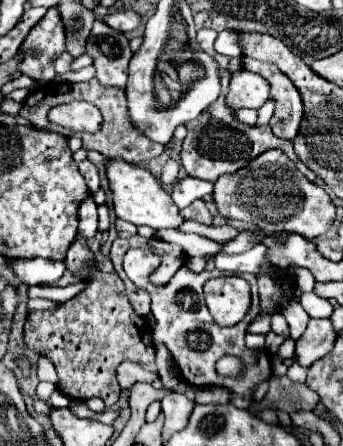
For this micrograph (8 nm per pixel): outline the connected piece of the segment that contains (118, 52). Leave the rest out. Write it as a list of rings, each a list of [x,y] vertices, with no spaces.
[[[95,20],[85,52],[93,58],[93,66],[97,70],[95,78],[103,86],[125,88],[127,64],[133,52],[123,32],[109,28],[103,20]]]

